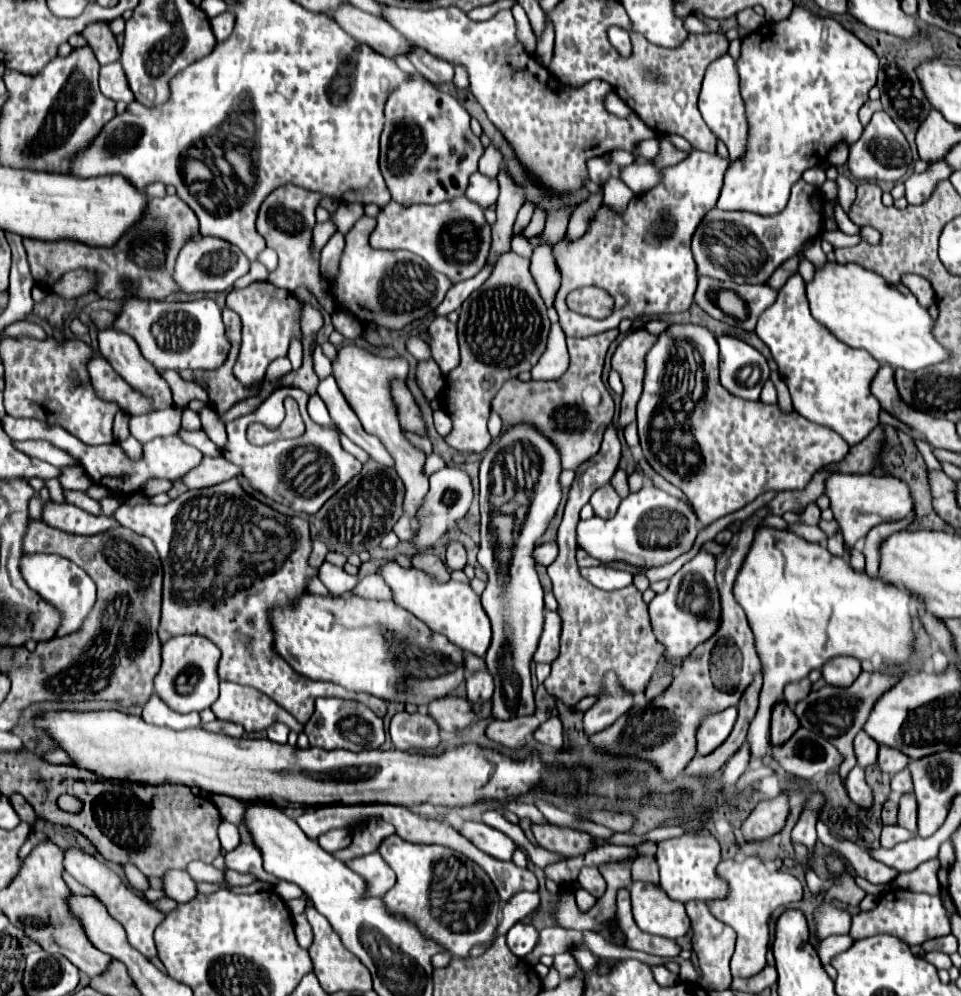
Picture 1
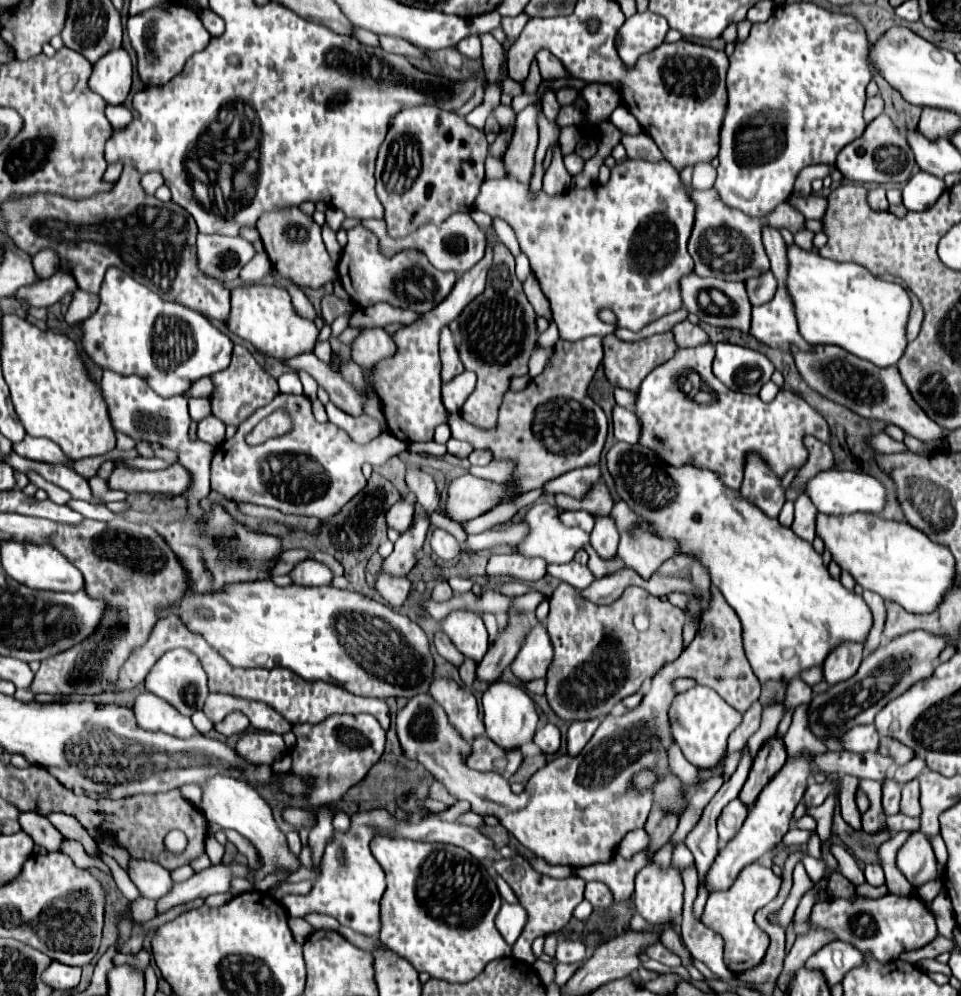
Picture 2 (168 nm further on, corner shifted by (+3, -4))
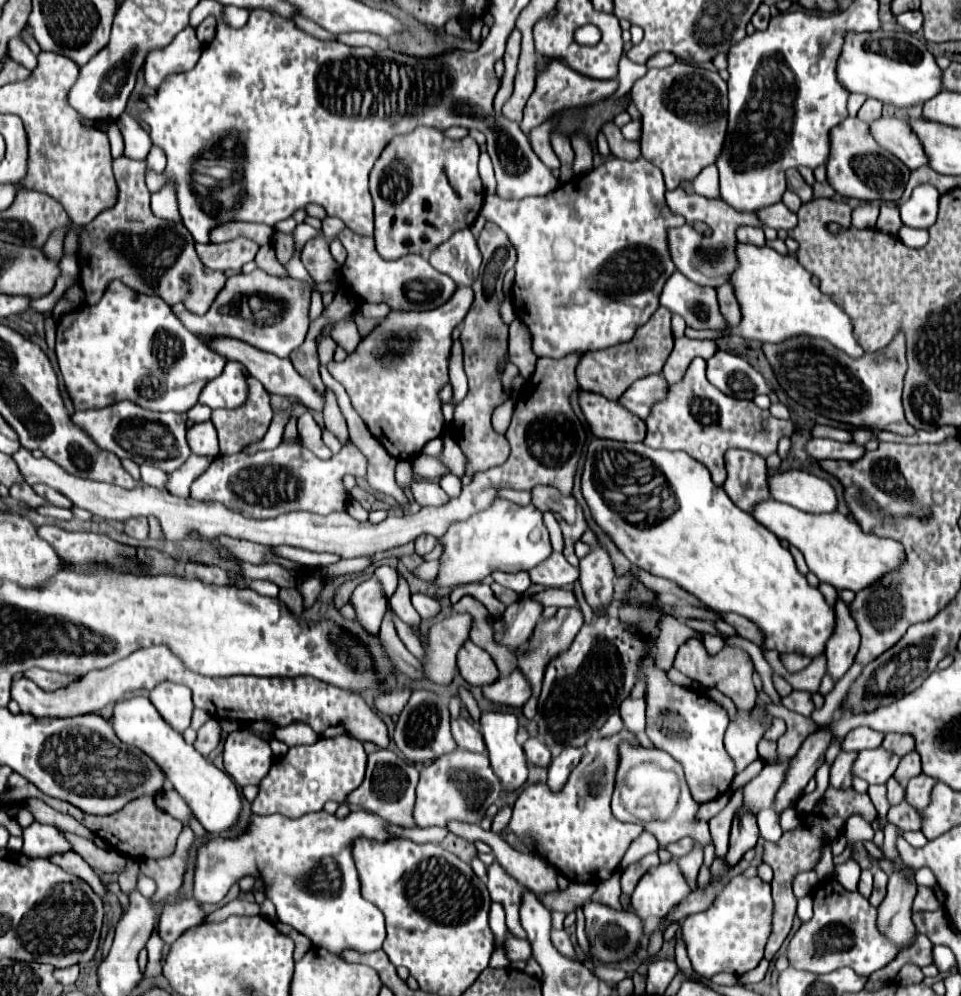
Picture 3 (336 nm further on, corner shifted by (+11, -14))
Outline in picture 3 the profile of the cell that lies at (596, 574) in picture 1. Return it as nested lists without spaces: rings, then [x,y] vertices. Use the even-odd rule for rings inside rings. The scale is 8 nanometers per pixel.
[[[553,552],[539,566],[531,568],[529,576],[533,584],[541,584],[545,588],[563,588],[579,578],[579,570],[571,566],[561,552]]]

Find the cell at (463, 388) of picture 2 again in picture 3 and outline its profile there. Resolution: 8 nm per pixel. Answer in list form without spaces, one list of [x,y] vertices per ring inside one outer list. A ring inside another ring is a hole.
[[[455,336],[453,342],[453,350],[451,350],[451,368],[449,368],[449,376],[451,376],[451,386],[453,386],[453,396],[457,400],[463,400],[467,394],[467,376],[463,372],[463,350],[461,350],[461,342]]]

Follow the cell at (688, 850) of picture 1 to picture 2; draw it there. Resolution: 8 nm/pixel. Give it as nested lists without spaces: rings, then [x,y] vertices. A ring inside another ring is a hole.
[[[677,844],[673,848],[673,856],[671,856],[671,866],[675,866],[679,872],[683,872],[685,868],[693,866],[695,860],[693,860],[693,854],[689,852],[689,848],[685,844]]]

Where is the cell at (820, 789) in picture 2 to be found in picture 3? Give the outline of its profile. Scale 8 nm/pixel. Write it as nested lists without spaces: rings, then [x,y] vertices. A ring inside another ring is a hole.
[[[841,752],[833,766],[831,766],[831,786],[837,786],[837,788],[849,788],[851,786],[851,768],[853,768],[853,762],[857,758],[857,752]]]

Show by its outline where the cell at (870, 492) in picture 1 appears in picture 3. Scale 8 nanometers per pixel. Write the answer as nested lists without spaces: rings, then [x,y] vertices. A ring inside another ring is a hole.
[[[803,470],[773,472],[767,476],[769,494],[773,500],[795,506],[803,512],[835,512],[837,498],[831,484]]]

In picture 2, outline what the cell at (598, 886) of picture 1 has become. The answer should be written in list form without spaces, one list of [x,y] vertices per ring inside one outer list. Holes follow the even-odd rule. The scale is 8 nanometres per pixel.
[[[587,882],[585,898],[597,908],[607,908],[613,902],[613,896],[611,896],[609,888],[603,882]]]

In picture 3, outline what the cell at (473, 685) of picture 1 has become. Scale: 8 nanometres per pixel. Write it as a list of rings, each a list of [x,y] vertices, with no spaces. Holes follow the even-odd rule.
[[[529,594],[523,596],[519,602],[507,606],[503,612],[505,626],[495,634],[497,642],[505,644],[509,650],[515,650],[517,646],[525,644],[531,638],[541,618],[541,612],[543,612],[543,604]]]

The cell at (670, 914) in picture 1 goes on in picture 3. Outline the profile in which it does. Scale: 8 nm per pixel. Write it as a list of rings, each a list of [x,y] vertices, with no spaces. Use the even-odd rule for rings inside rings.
[[[677,860],[653,866],[637,884],[631,904],[635,912],[647,918],[663,918],[673,906],[689,896],[691,888]]]

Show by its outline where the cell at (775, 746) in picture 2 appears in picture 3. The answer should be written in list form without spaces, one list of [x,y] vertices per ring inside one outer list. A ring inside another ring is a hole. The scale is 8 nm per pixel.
[[[743,814],[741,818],[735,818],[731,826],[731,840],[729,840],[729,852],[725,856],[725,864],[735,866],[743,858],[743,854],[757,844],[757,838],[759,838],[759,830],[753,814]]]

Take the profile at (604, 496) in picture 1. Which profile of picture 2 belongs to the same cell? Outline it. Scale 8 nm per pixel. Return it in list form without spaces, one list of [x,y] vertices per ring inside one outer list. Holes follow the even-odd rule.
[[[597,516],[595,518],[595,528],[591,532],[591,544],[593,544],[593,550],[601,558],[613,558],[617,554],[619,532],[617,532],[615,520],[611,516]]]

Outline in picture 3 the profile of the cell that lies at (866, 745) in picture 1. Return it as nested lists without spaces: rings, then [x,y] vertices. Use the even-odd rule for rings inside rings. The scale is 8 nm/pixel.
[[[857,728],[857,730],[851,730],[845,738],[843,738],[843,750],[855,750],[855,752],[861,752],[861,750],[867,750],[867,748],[879,748],[881,742],[883,742],[885,734],[883,732],[877,732],[877,730],[871,730],[871,728]]]

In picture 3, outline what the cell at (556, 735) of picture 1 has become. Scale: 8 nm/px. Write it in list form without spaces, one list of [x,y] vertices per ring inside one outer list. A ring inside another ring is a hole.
[[[529,738],[523,744],[523,752],[525,752],[527,760],[533,762],[535,766],[547,768],[551,764],[551,752],[549,752],[549,748],[545,744],[541,744],[539,740],[535,740],[535,738]]]

